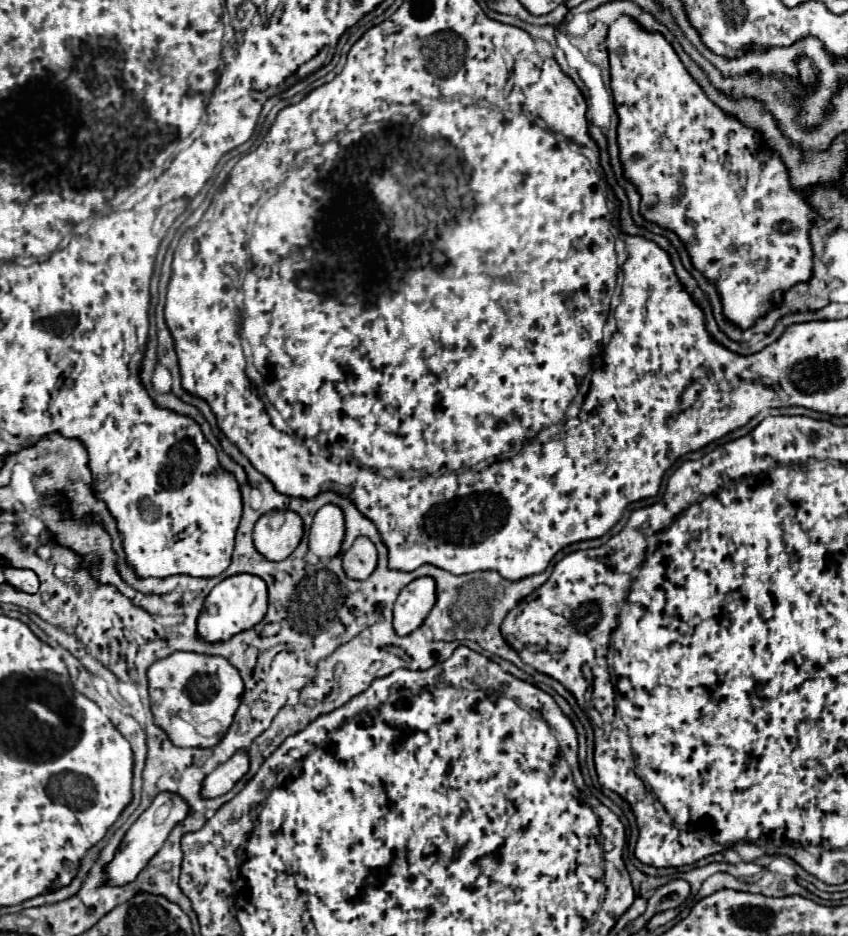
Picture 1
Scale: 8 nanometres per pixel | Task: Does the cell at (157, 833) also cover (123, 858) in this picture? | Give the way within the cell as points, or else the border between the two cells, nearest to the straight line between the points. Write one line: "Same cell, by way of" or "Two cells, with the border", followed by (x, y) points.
Same cell, by way of (141, 842)

